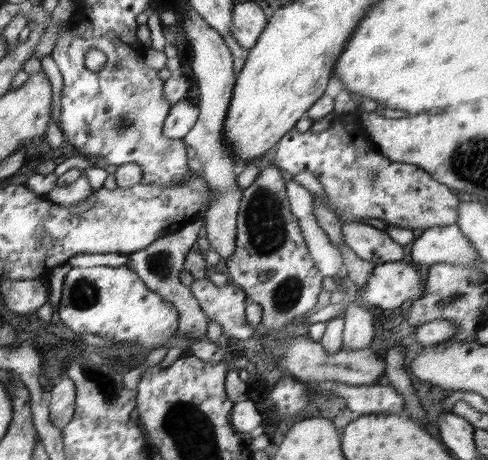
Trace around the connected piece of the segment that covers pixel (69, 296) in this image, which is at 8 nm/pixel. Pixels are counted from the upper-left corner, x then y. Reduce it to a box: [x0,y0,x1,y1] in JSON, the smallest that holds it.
[58,264,178,350]

